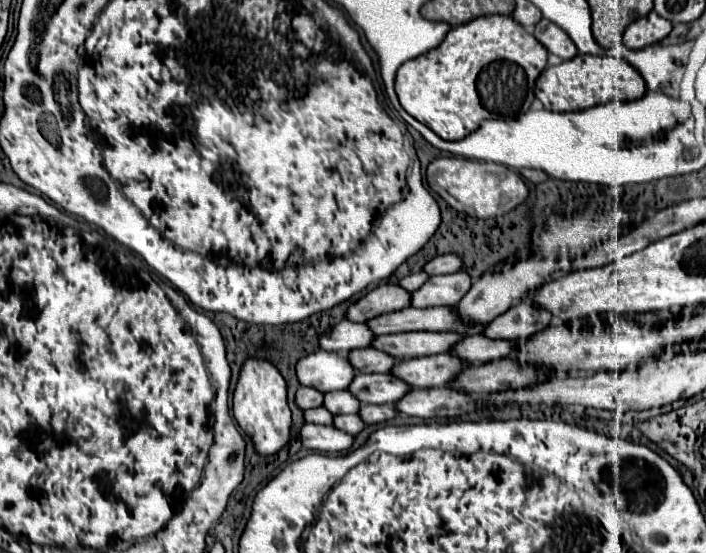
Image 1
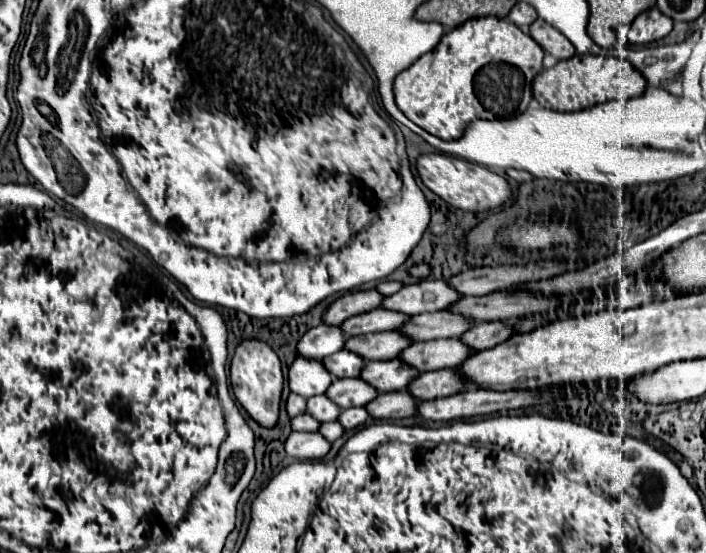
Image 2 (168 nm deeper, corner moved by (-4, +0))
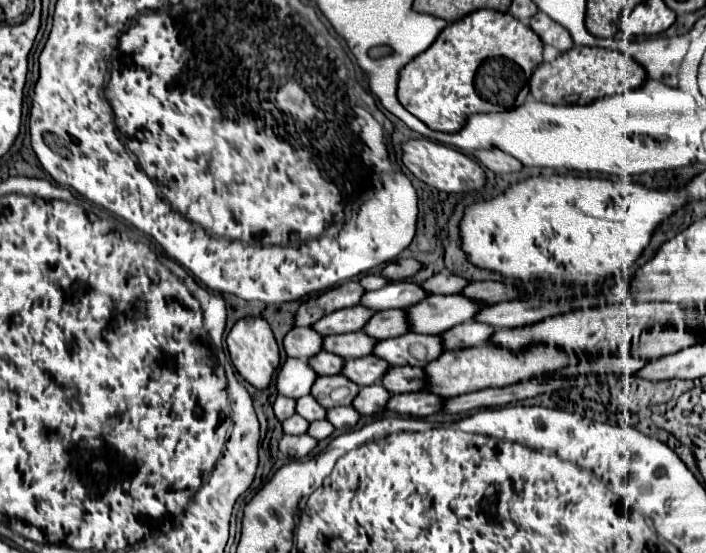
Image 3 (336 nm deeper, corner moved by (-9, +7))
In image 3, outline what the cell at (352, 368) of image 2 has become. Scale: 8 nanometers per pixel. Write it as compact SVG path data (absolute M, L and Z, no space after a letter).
M318 352L314 358L310 358L310 366L314 368L314 372L318 376L326 376L326 374L340 374L342 372L342 364L344 360L340 356L334 356L332 352Z

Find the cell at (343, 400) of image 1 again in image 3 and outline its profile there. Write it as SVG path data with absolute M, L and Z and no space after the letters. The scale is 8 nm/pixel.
M312 394L302 396L302 398L296 400L296 412L298 412L302 418L306 418L308 422L326 418L326 408L320 408L320 404L314 400Z

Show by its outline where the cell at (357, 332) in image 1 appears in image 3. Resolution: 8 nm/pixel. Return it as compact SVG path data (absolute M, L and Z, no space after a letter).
M292 328L284 338L284 348L290 358L302 358L310 360L310 356L316 356L322 350L324 336L314 332L314 328Z

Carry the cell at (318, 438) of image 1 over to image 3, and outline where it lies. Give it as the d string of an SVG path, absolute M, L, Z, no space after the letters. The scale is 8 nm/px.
M286 434L280 440L280 452L288 458L304 458L308 456L314 448L316 448L316 440L310 434L302 434L302 436L290 436Z

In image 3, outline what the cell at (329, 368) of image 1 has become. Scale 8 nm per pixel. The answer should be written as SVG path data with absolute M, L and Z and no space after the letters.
M288 358L282 364L282 368L278 372L278 378L276 378L278 394L298 400L298 398L310 394L316 378L318 378L318 374L310 368L310 364L306 360Z

